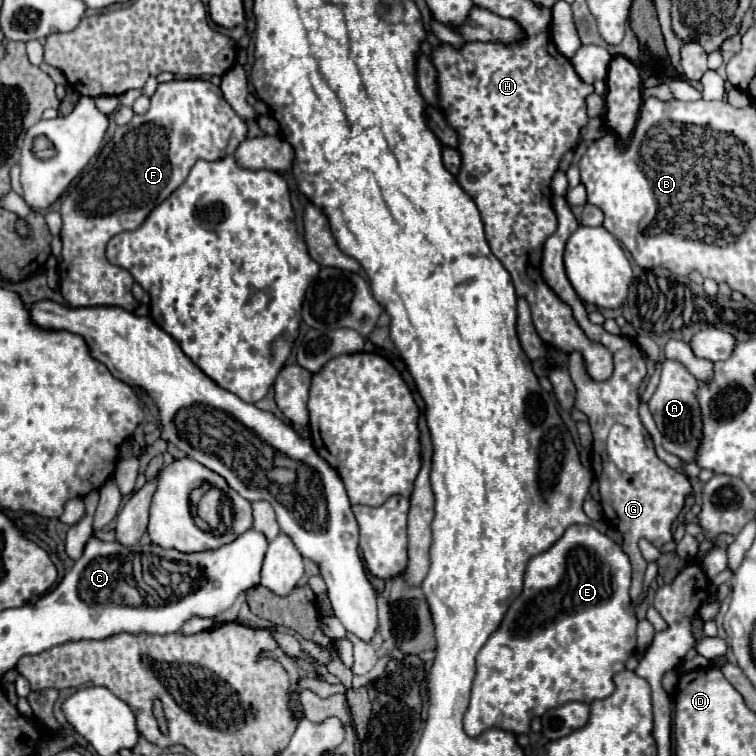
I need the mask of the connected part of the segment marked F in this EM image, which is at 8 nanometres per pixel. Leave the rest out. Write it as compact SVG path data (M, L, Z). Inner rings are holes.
M189 78L189 80L171 80L171 82L165 82L165 84L159 84L157 86L157 90L155 90L155 94L151 96L151 108L149 108L149 112L145 112L143 116L133 116L133 120L129 122L129 124L125 124L125 126L119 126L117 130L115 130L115 134L113 134L113 138L105 144L105 148L99 152L99 156L97 156L97 162L93 164L93 168L87 172L87 174L83 174L83 178L77 182L77 186L63 198L63 202L61 202L61 220L63 220L63 224L61 224L61 242L63 242L63 248L61 248L61 260L59 260L59 266L65 266L63 270L59 270L59 286L61 286L61 294L63 294L63 298L65 298L65 302L71 306L71 308L81 308L81 306L119 306L119 308L123 308L123 310L129 310L129 312L133 312L139 304L137 304L137 300L133 298L133 294L131 294L131 286L133 286L133 276L125 270L125 268L119 268L119 266L113 266L109 260L107 260L107 256L105 256L105 246L107 246L107 242L115 236L115 234L119 234L119 232L125 232L125 230L137 230L143 222L145 222L145 218L151 214L151 210L155 208L155 206L159 206L167 196L171 196L173 192L175 192L175 188L179 188L183 182L185 182L185 178L187 178L187 174L189 174L189 170L193 168L193 164L199 160L199 158L203 158L203 160L221 160L221 158L225 158L225 156L231 156L235 150L237 150L237 146L241 144L241 140L245 140L247 138L247 124L235 114L235 110L223 100L223 94L221 94L221 90L217 88L217 86L213 86L211 82L207 82L207 80L201 80L201 78ZM91 208L121 208L121 210L115 210L115 212L111 212L111 214L107 214L107 216L93 216L93 212L91 212Z

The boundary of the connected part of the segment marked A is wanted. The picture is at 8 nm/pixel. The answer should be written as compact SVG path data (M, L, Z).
M665 360L661 366L661 380L655 390L655 394L649 400L649 410L653 414L653 420L663 434L663 448L681 460L693 462L697 452L697 442L701 438L701 410L695 400L695 390L699 382L679 364L673 360Z

